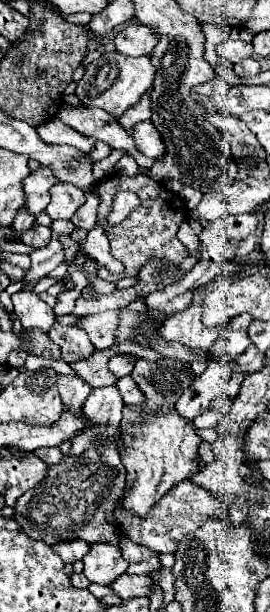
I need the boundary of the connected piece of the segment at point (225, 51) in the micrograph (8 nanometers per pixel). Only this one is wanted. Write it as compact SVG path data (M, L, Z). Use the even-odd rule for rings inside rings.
M226 40L226 42L222 42L222 44L216 46L216 54L220 58L226 58L228 62L236 64L242 58L250 58L254 54L254 50L252 50L252 44L248 44L248 42L242 42L242 40Z

